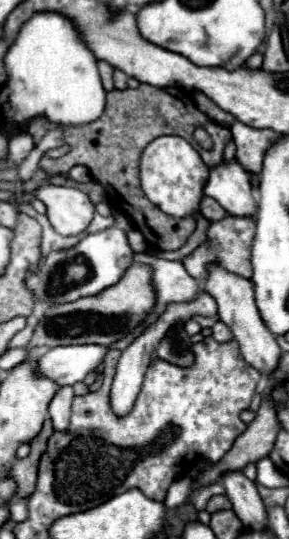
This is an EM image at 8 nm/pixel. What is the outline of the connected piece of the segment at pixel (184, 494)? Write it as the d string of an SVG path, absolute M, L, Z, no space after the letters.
M184 475L184 477L178 477L170 489L168 489L168 495L166 495L166 507L180 507L192 493L192 485L194 485L194 477L192 475Z

